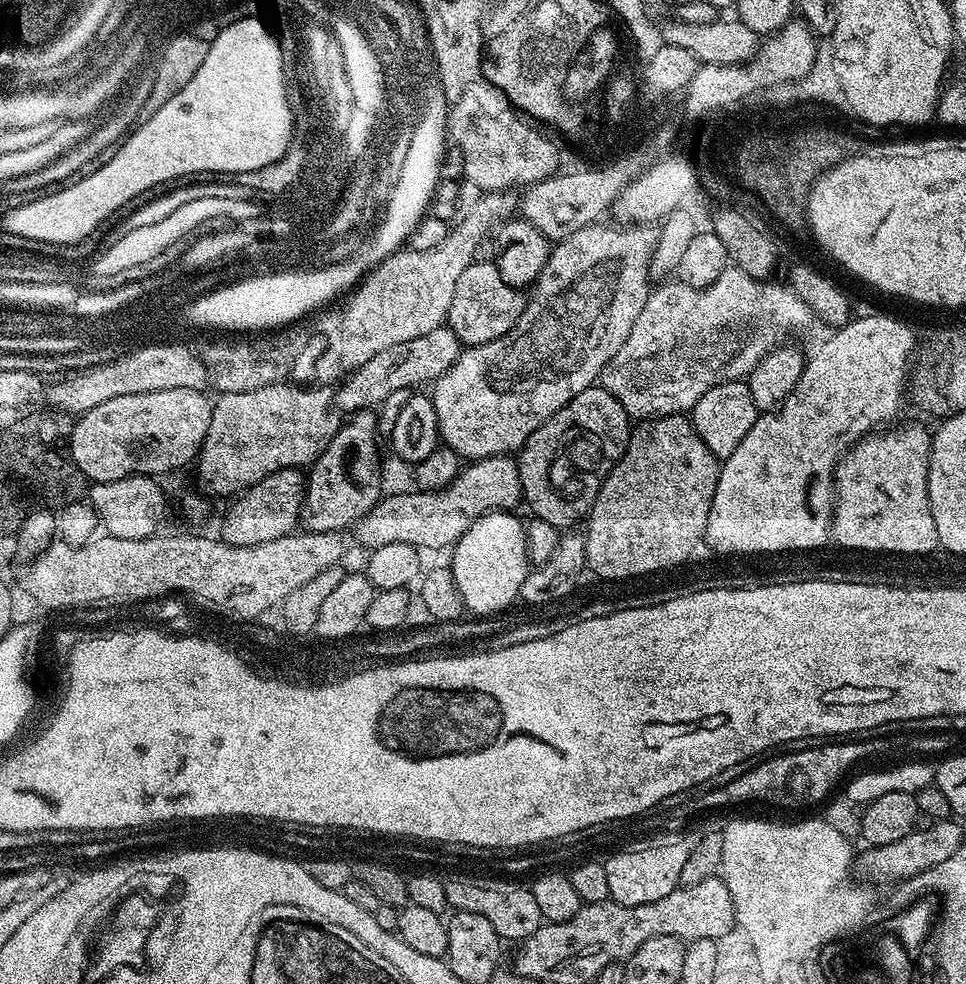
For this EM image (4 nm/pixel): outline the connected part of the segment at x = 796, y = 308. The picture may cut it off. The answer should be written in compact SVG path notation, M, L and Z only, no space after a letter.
M735 266L725 268L718 278L705 288L692 288L675 282L653 287L646 306L630 330L630 338L622 342L622 350L610 358L599 383L627 410L632 418L679 416L691 413L692 407L714 386L727 380L744 380L762 358L783 345L791 332L804 332L814 323L812 308L789 288L787 283L774 284L769 280L755 280Z

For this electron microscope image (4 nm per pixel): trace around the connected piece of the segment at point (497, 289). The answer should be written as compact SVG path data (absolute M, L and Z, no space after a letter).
M495 263L471 264L462 270L458 283L454 286L454 298L450 302L447 327L452 329L461 345L475 346L494 342L513 328L524 313L525 293L521 289L502 282Z

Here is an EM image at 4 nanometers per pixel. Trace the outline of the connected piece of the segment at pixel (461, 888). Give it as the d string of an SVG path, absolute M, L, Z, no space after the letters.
M452 876L444 880L444 889L449 905L455 911L482 914L499 934L501 941L519 942L530 938L545 923L542 910L534 899L531 887L515 884L515 879L495 880L492 876Z

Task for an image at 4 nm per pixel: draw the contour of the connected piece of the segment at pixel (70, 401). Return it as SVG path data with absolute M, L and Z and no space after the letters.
M161 342L149 351L138 351L131 358L118 356L110 363L85 372L68 374L48 392L49 405L69 414L83 414L94 406L102 406L102 402L110 402L110 398L122 398L126 394L146 394L158 390L178 390L179 388L209 387L208 368L203 359L196 356L184 344L177 342Z

